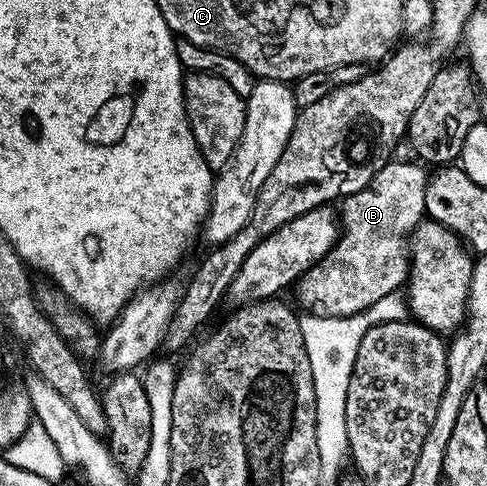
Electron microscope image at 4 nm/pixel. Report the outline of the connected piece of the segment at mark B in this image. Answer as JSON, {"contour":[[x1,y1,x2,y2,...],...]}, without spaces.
{"contour":[[412,162,380,164,369,184,354,195,344,196,339,207,343,230,337,236,337,244,295,284,297,299,308,314,357,315,375,305,375,301,400,292,406,286,411,236,426,218,425,190,429,184,426,168,420,162]]}

